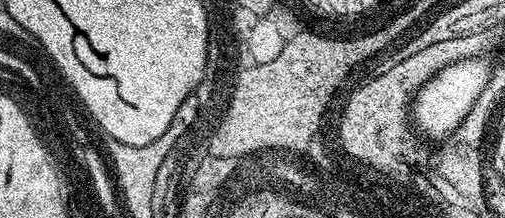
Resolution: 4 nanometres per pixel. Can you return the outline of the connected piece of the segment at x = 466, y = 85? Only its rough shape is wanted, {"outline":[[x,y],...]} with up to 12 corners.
{"outline":[[476,57],[454,61],[413,102],[413,123],[446,139],[487,85]]}

